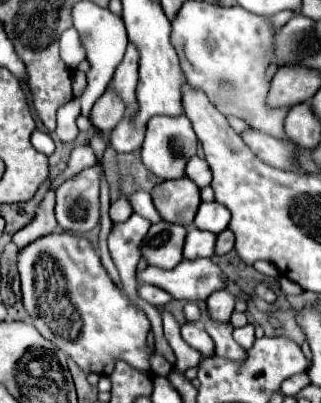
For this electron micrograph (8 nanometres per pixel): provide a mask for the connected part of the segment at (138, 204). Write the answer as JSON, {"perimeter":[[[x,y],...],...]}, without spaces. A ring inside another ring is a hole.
{"perimeter":[[[139,190],[139,192],[127,194],[125,198],[129,200],[129,204],[131,204],[131,208],[133,208],[135,214],[141,214],[141,216],[149,218],[151,222],[159,222],[161,220],[161,216],[157,216],[157,210],[153,208],[153,202],[151,202],[149,192],[141,192]]]}

